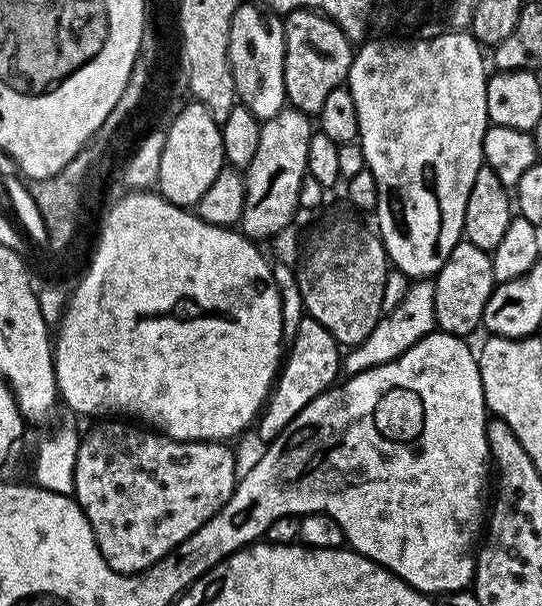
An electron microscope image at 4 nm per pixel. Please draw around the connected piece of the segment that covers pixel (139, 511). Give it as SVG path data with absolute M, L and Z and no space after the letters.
M126 420L99 422L102 422L99 426L81 435L76 452L72 497L84 512L100 548L100 556L104 556L108 568L121 574L141 574L168 556L168 552L188 540L196 528L212 520L212 516L224 508L238 484L240 469L225 441L181 442L178 438L168 438L161 432L141 425L129 426Z

